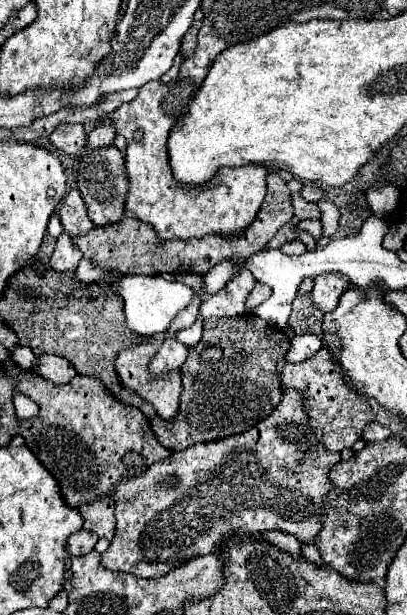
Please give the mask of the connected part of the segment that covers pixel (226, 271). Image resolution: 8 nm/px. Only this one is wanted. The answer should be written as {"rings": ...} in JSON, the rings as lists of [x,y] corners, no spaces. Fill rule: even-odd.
{"rings":[[[224,260],[224,262],[216,264],[208,274],[202,276],[202,278],[204,278],[204,296],[202,296],[202,300],[204,300],[206,296],[216,294],[218,290],[222,290],[222,288],[226,286],[226,282],[228,282],[236,272],[240,272],[240,270],[238,270],[230,260]]]}

